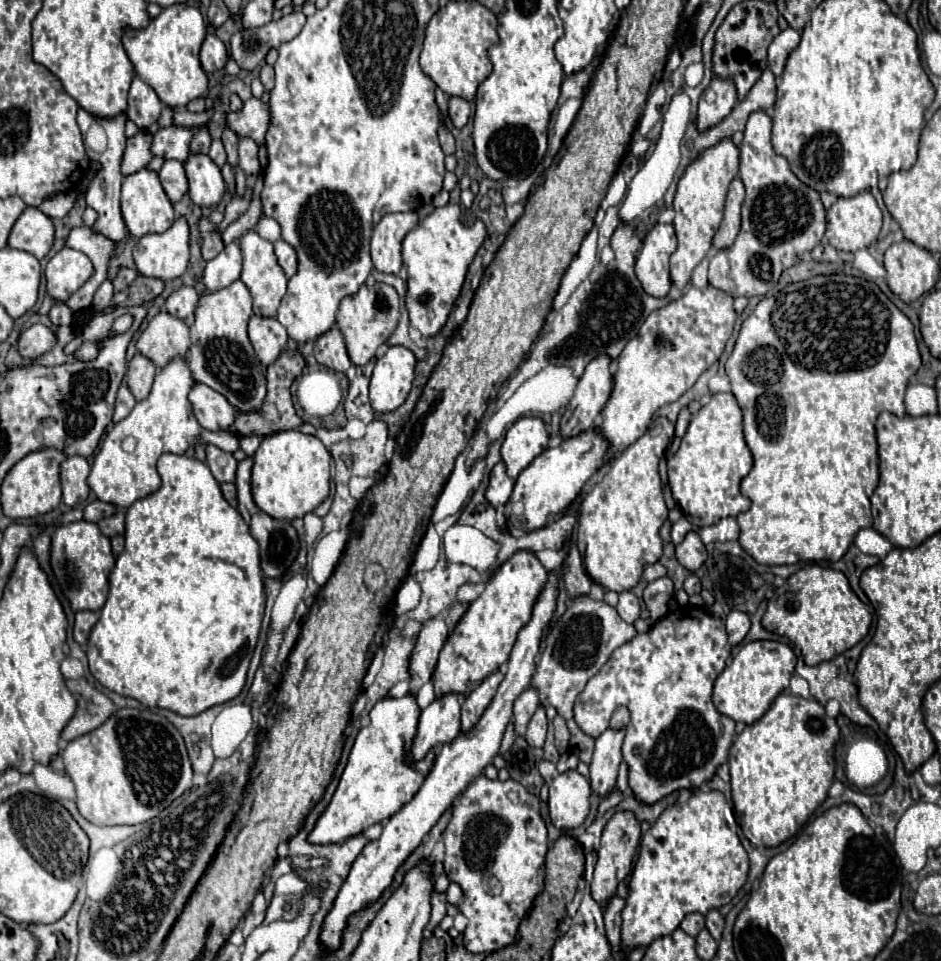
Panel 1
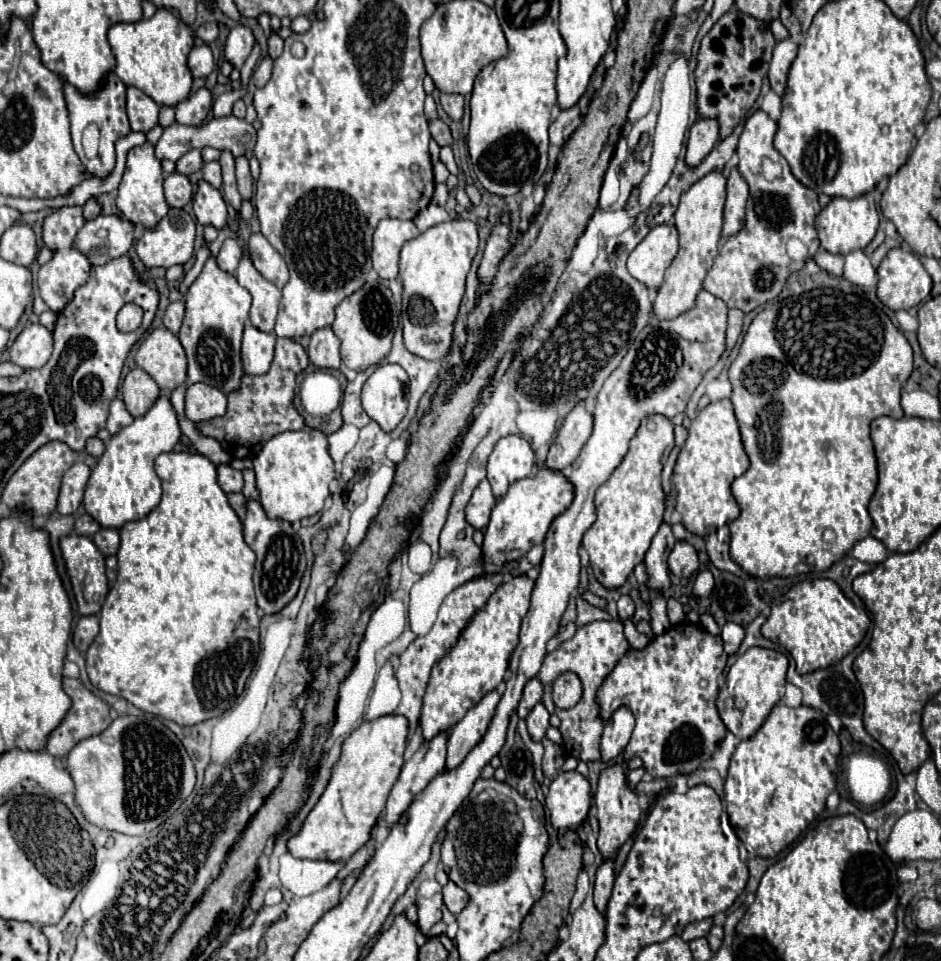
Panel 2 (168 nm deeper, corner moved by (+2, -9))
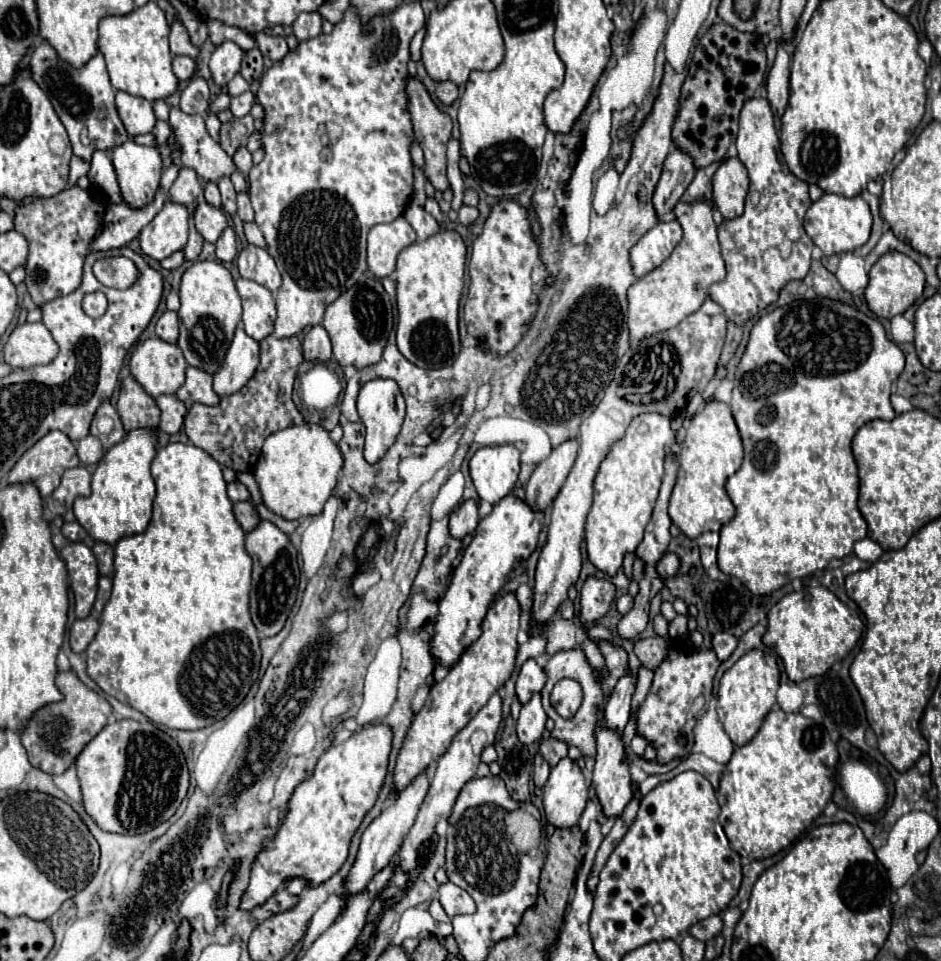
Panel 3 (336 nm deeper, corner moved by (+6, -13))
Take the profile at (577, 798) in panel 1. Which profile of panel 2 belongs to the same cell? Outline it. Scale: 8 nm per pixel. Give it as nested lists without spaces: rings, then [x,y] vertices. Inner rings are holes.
[[[560,771],[550,783],[546,807],[554,829],[570,829],[580,825],[592,805],[590,783],[578,771]]]

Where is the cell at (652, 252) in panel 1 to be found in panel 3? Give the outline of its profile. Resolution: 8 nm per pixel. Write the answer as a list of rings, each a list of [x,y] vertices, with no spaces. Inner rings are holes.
[[[660,221],[630,249],[630,265],[638,279],[654,271],[664,259],[670,257],[682,239],[682,227],[676,221]]]

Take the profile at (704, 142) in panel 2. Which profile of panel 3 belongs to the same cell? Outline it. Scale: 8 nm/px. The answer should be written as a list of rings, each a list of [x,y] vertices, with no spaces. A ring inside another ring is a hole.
[[[674,147],[668,159],[664,161],[664,171],[654,191],[654,207],[660,217],[674,209],[674,205],[680,201],[684,189],[694,179],[694,175],[696,175],[694,159],[686,151]]]

